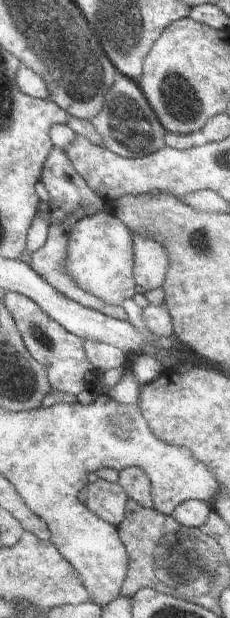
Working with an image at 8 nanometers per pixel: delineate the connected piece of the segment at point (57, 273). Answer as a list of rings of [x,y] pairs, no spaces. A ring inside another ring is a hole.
[[[80,206],[80,214],[66,216],[62,224],[51,223],[44,246],[34,252],[28,251],[28,254],[31,256],[31,261],[29,262],[30,268],[32,268],[38,276],[43,276],[44,280],[46,280],[48,284],[52,284],[52,286],[56,288],[58,292],[61,292],[64,296],[66,296],[66,298],[74,300],[74,302],[77,302],[78,304],[83,304],[86,308],[97,310],[110,318],[128,321],[128,316],[120,305],[108,304],[108,302],[104,302],[104,300],[97,298],[97,296],[90,294],[90,292],[86,292],[84,288],[77,286],[76,282],[68,276],[68,272],[64,272],[66,260],[68,260],[68,234],[72,232],[72,228],[74,228],[74,224],[76,224],[78,220],[82,220],[82,218],[89,216],[94,216],[94,214],[86,214],[86,212],[84,212],[84,208]]]

